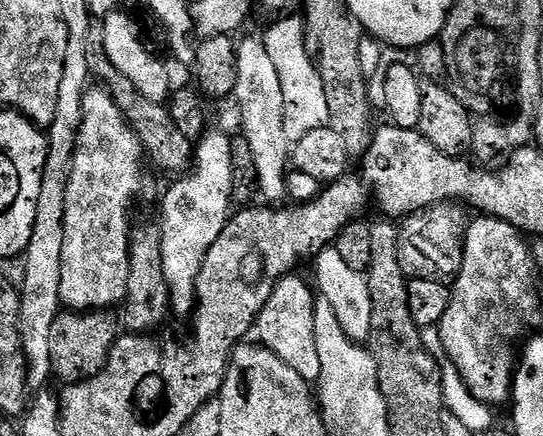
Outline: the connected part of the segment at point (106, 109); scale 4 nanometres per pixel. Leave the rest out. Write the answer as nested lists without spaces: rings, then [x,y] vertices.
[[[103,86],[89,87],[82,98],[82,116],[80,118],[80,129],[76,135],[76,149],[72,155],[72,168],[69,170],[68,181],[66,182],[66,210],[64,211],[64,237],[62,238],[62,286],[60,287],[60,303],[65,309],[74,312],[94,312],[97,310],[112,310],[112,307],[123,305],[128,298],[128,283],[130,282],[130,246],[128,245],[128,237],[130,235],[130,223],[128,224],[128,211],[132,208],[132,203],[136,200],[136,195],[144,188],[144,164],[146,168],[146,157],[144,155],[144,147],[140,144],[140,140],[137,138],[134,130],[124,120],[124,115],[118,110],[118,106],[114,102],[114,98],[108,93]]]

